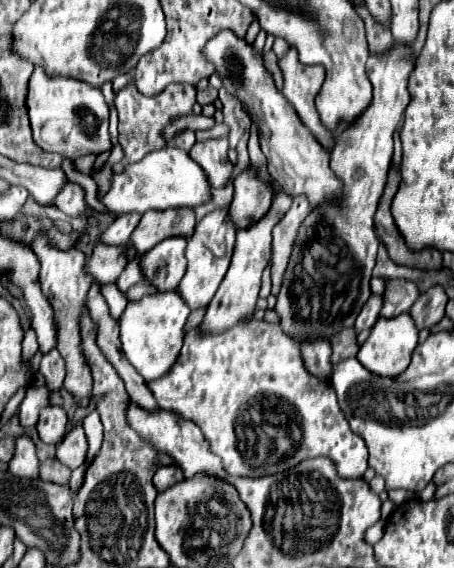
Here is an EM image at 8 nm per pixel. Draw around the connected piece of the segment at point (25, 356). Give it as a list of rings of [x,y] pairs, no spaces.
[[[32,327],[26,332],[22,342],[22,359],[25,362],[29,362],[38,350],[38,343],[36,333]]]

